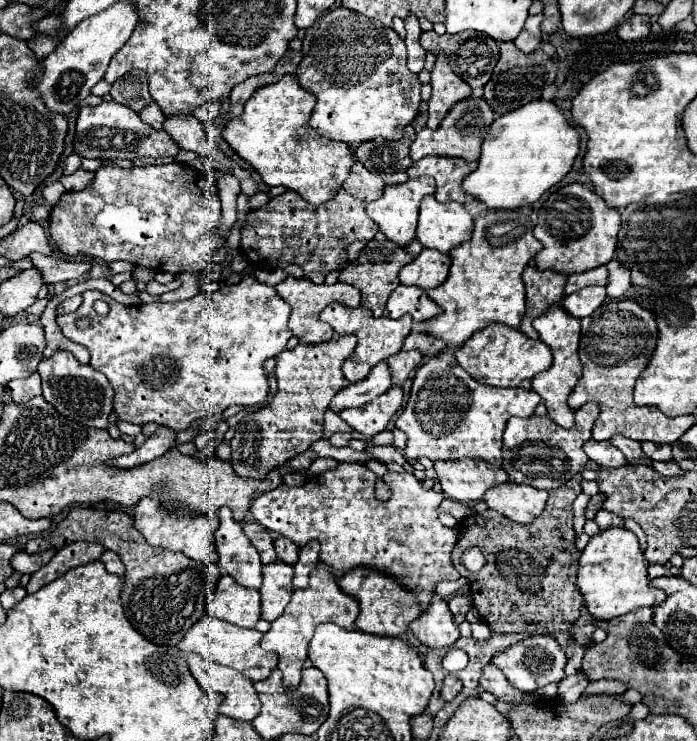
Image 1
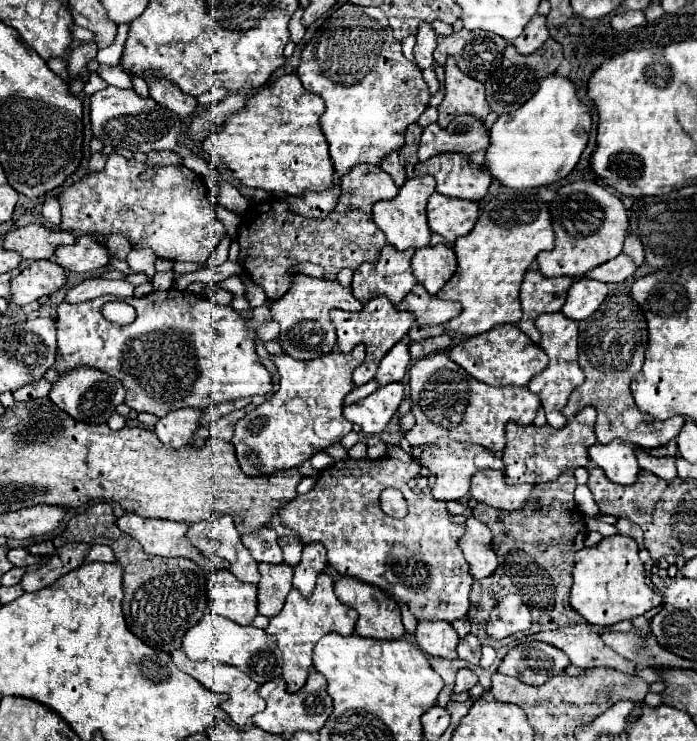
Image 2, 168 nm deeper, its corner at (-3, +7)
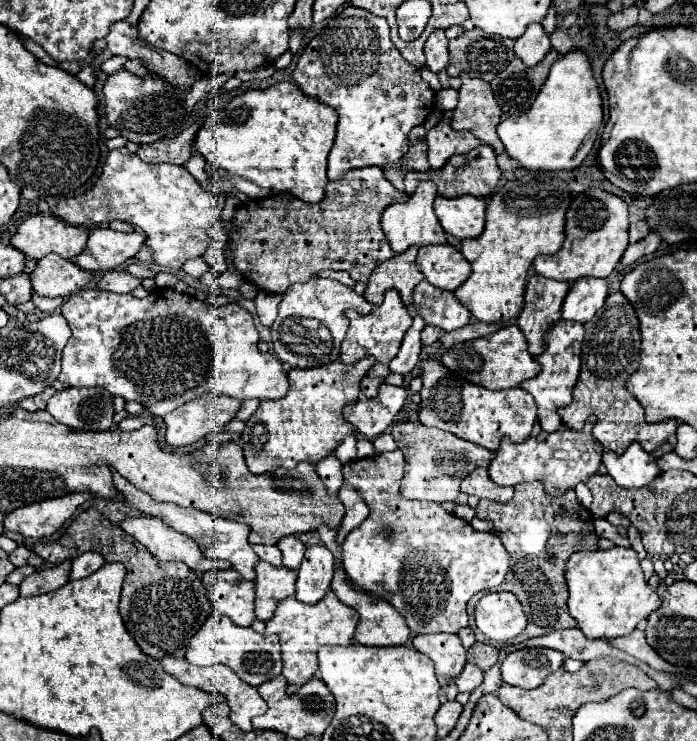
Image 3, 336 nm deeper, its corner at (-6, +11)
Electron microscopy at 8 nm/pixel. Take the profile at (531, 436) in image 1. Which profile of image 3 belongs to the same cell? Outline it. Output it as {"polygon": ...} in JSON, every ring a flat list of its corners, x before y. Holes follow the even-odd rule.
{"polygon":[[588,417,584,429,580,431,574,429,558,429,554,433,542,431,538,437,528,437,522,443,514,443,508,441,508,437,504,437,500,449,496,451,496,457,488,467,490,479,496,485,512,485,512,487,526,481,542,481,550,495,560,495,566,489,576,487,590,475,598,473,602,461,604,447,592,437,594,421,596,417]]}

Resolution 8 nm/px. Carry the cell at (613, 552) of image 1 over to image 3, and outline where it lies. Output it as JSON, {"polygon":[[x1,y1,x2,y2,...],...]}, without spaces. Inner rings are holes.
{"polygon":[[614,545,606,551,596,549,574,553,566,563,566,581,570,593,568,611,590,639,628,635,642,619,662,605,658,593,648,587,640,569,640,559,632,547]]}

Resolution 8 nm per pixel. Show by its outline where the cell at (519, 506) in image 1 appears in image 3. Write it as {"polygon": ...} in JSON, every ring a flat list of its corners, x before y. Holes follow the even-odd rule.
{"polygon":[[484,467,480,469,474,469,468,477,464,477,460,489,466,493,466,495,476,495,476,497,486,497,486,499,492,499,492,501,500,501,500,503,506,503,512,499,514,495,514,489,512,487,500,487,496,485,490,477,488,477,488,471]]}

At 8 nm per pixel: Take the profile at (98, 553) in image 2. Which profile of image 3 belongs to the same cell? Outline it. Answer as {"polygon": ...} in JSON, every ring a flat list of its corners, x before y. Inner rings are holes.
{"polygon":[[98,551,82,553,80,557,76,557,72,561,72,579,82,579,82,577,94,573,102,563,104,563,102,553,98,553]]}

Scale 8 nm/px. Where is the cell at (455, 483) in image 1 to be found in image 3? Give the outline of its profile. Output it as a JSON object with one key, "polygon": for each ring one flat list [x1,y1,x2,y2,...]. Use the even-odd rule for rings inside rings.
{"polygon":[[408,403,404,407,404,413,410,413,412,419,408,423,398,421,392,427,392,437,396,439,398,447,406,457,406,473,400,493,406,499,422,499,436,503,456,501,460,493,460,481,476,467,488,467,492,461,492,451,472,445,460,437,454,437,452,433,444,433,440,429,426,429,418,419,414,419,414,413,418,413,418,409,418,405]]}

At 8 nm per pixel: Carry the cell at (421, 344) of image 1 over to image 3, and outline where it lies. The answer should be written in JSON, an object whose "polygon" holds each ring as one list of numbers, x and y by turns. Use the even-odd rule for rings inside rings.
{"polygon":[[426,325,426,327,422,329,422,343,424,343,424,345,432,345,432,343,436,343,436,341,440,339,440,335,442,335,442,329,440,329,440,327]]}

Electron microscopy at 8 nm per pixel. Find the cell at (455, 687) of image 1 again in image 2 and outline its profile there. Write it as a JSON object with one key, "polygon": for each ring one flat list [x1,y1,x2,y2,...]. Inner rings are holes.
{"polygon":[[459,669,457,671,457,681,455,681,455,693,469,691,477,683,477,675,471,669]]}

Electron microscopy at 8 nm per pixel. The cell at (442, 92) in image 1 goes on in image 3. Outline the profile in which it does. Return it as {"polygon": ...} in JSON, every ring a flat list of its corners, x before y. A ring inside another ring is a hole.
{"polygon":[[460,73,462,87,458,91,458,107,452,111,450,125,456,131,470,131,480,141,494,147,496,153,504,153,504,145,496,135,496,125,500,123,502,111,494,99,488,83,482,79]]}

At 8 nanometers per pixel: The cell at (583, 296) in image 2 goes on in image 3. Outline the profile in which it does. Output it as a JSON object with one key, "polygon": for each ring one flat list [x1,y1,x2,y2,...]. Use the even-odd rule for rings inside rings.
{"polygon":[[580,277,580,281,572,283,572,287,564,299,562,319,586,323,604,305,606,297,608,297,606,279]]}

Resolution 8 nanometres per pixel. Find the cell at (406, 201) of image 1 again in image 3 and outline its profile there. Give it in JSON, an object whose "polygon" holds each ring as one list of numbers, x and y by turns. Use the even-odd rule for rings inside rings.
{"polygon":[[422,181,416,191,408,197,406,203,396,203,396,205,388,205,388,209,384,209,382,213,382,229,386,233,386,239,390,241,392,249,396,253,406,251,410,245,436,245,436,243,446,243,446,233,442,229,442,225,438,223,438,217,434,215,434,199,436,199,436,185,432,181]]}

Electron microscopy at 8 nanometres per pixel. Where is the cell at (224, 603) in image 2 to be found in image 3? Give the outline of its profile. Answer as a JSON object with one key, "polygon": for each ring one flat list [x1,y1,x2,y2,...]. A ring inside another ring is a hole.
{"polygon":[[234,569,206,571,202,581,208,589,212,609,230,617,240,627,250,627,254,617,254,581,244,581]]}

